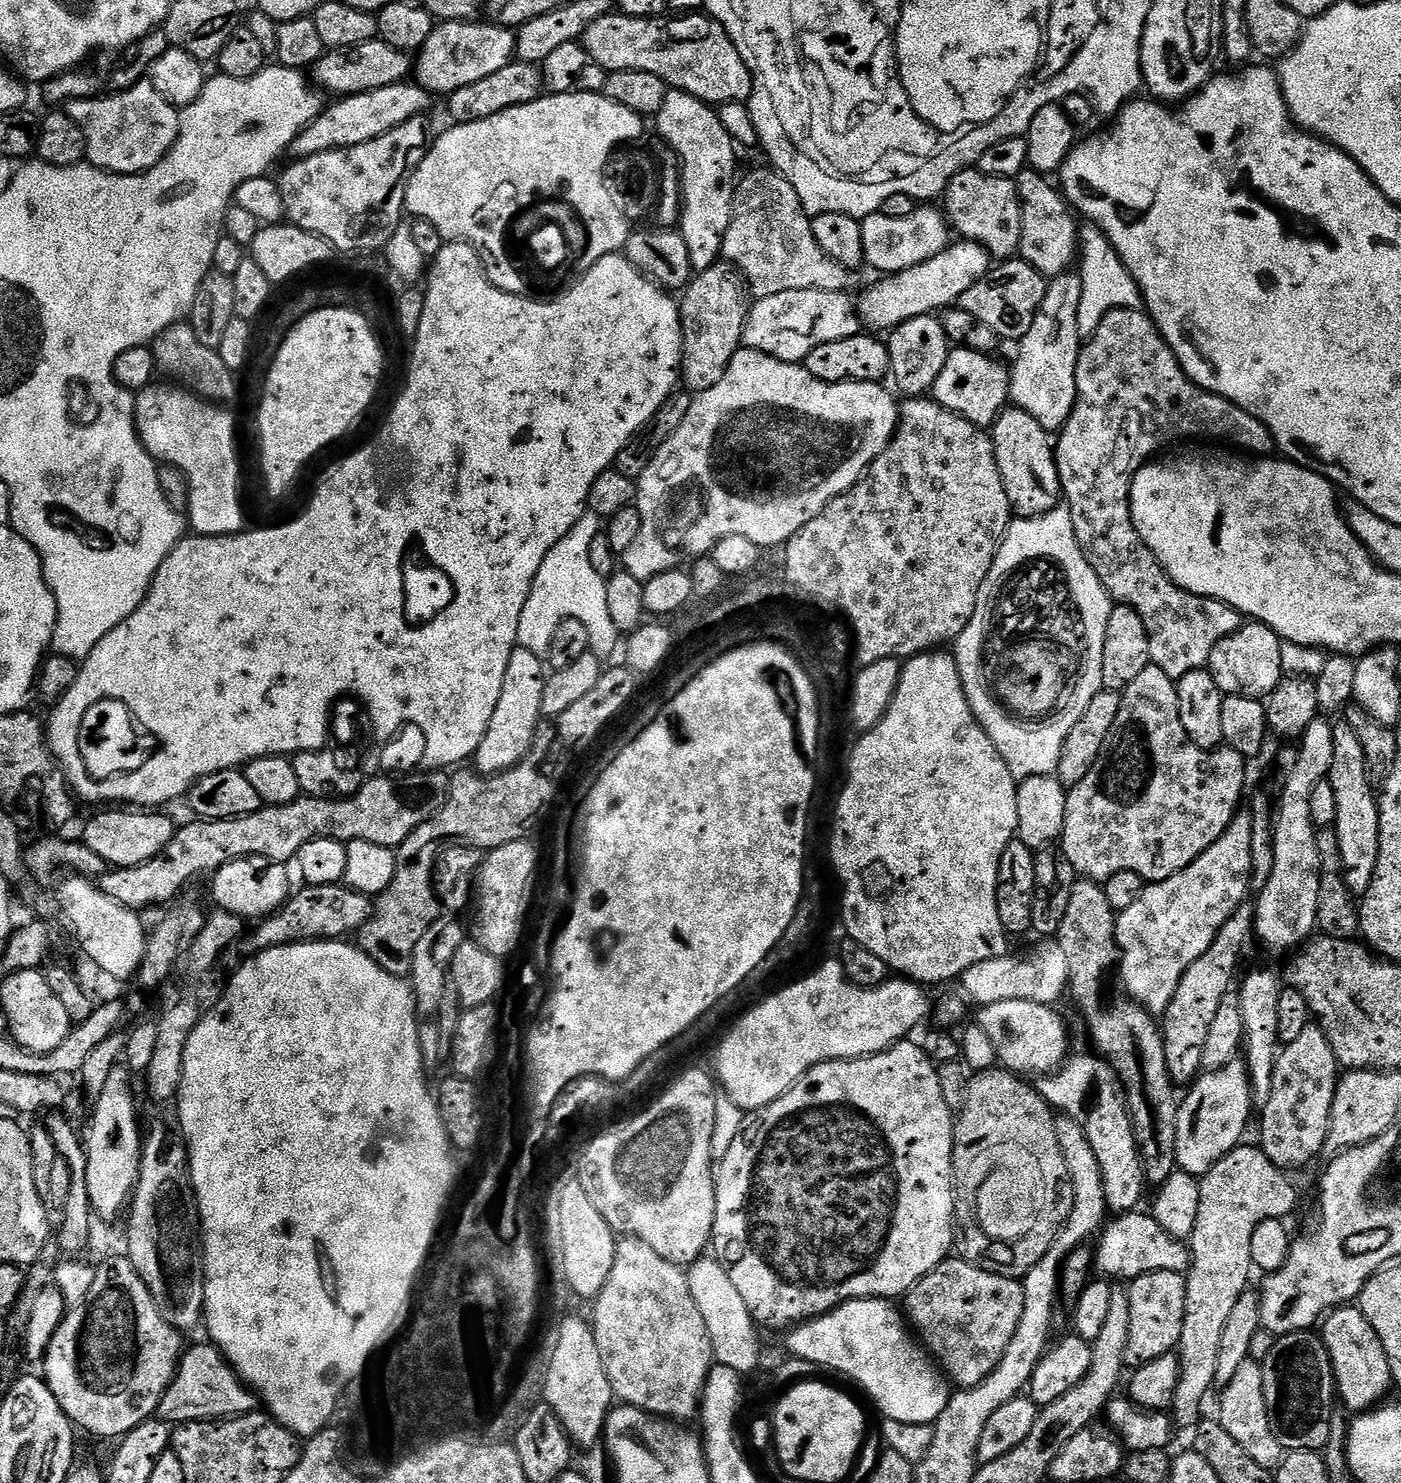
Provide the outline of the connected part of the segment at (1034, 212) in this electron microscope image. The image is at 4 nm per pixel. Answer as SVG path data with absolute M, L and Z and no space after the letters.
M1031 170L1021 172L1015 179L1022 210L1019 255L1026 263L1034 265L1044 277L1055 278L1063 276L1077 263L1082 228L1076 225L1077 217L1064 199L1063 191L1048 180L1051 179L1045 173Z

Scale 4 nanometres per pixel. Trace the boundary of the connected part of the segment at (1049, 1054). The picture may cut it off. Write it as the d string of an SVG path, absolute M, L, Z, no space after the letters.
M994 1002L979 1009L978 1022L994 1041L997 1061L1009 1072L1051 1074L1068 1059L1068 1028L1057 1009L1038 1002Z

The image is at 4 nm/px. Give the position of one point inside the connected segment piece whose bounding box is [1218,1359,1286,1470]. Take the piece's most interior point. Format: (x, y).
(1243, 1413)

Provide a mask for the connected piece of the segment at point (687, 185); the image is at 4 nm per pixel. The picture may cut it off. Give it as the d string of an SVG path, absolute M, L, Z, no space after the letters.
M669 90L666 94L666 98L662 102L662 110L658 110L655 114L654 123L656 123L657 130L660 131L659 139L676 153L679 163L682 165L680 168L680 195L682 197L682 203L680 206L678 231L682 234L682 238L686 238L686 246L690 250L690 262L692 263L693 269L695 269L696 272L704 272L709 266L717 263L717 261L721 259L724 250L724 235L730 226L730 218L732 217L732 200L736 197L736 186L738 183L738 171L736 172L736 152L738 153L738 145L732 141L730 134L726 134L726 130L722 127L719 111L717 111L713 105L702 102L698 98L694 98L685 92Z

